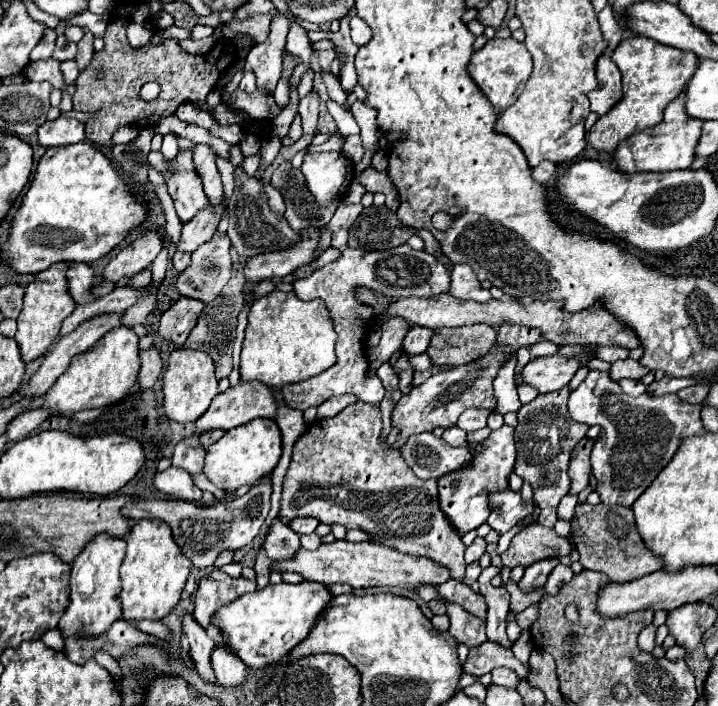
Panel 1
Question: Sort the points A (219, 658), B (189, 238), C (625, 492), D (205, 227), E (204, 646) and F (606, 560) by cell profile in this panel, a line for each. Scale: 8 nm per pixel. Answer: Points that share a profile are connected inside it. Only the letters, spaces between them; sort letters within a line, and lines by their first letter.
A
B D
C
E
F

